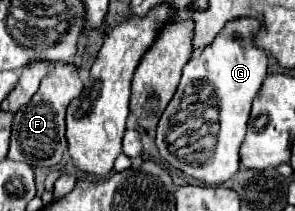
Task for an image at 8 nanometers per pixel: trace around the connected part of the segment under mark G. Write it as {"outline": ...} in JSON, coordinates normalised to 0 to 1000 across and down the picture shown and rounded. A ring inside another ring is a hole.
{"outline":[[[817,81],[817,100],[776,100],[776,118],[729,175],[722,213],[702,213],[681,242],[681,261],[654,270],[627,308],[597,441],[569,493],[573,507],[563,507],[563,517],[580,517],[580,507],[610,502],[624,455],[624,408],[658,408],[678,384],[681,427],[671,450],[678,488],[692,488],[722,450],[722,422],[729,422],[729,450],[742,460],[742,507],[749,507],[749,545],[742,545],[749,611],[736,630],[736,687],[729,687],[722,735],[702,735],[695,763],[661,763],[661,744],[634,744],[634,754],[553,744],[593,801],[620,810],[627,829],[668,839],[708,877],[756,867],[790,820],[810,810],[810,697],[837,630],[837,564],[851,536],[851,488],[871,431],[885,422],[892,374],[905,365],[905,251],[892,232],[871,232],[871,213],[858,213],[858,156],[871,156],[871,100],[858,100],[851,81]],[[756,801],[763,801],[763,839],[756,839]]]}

